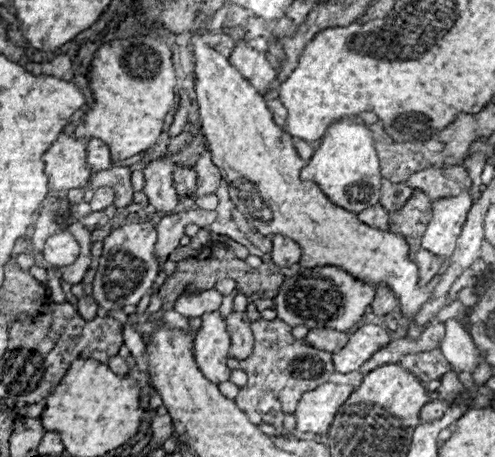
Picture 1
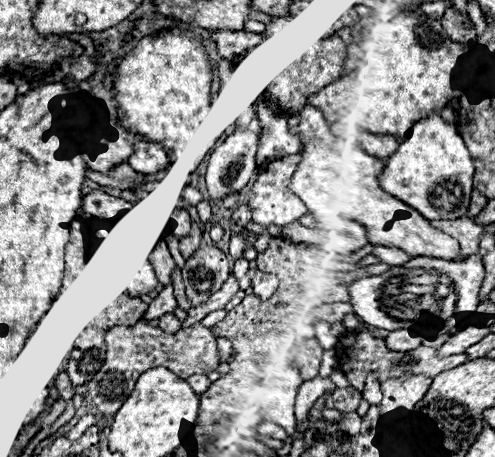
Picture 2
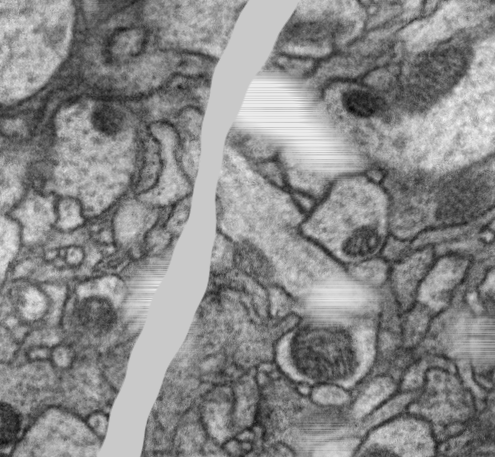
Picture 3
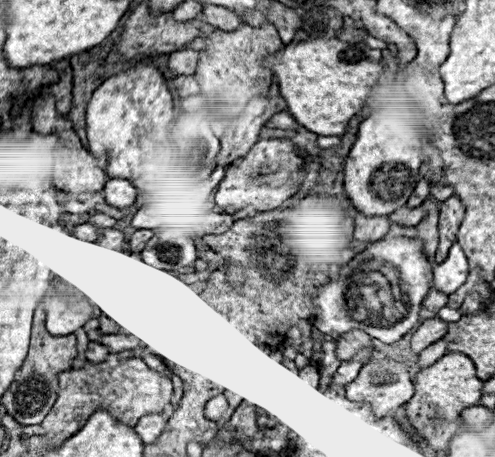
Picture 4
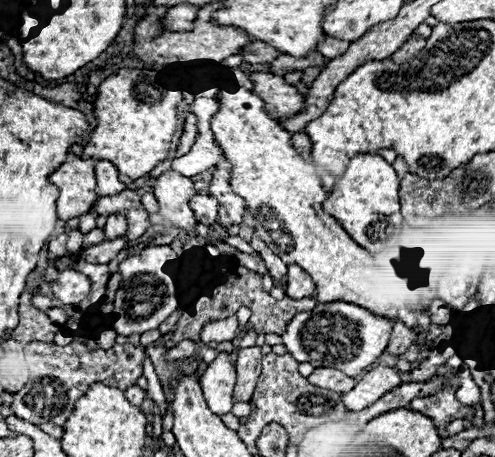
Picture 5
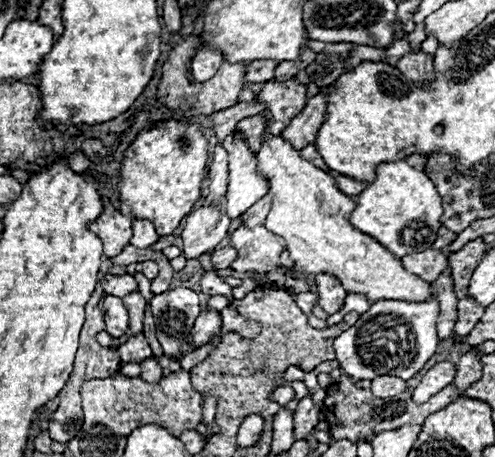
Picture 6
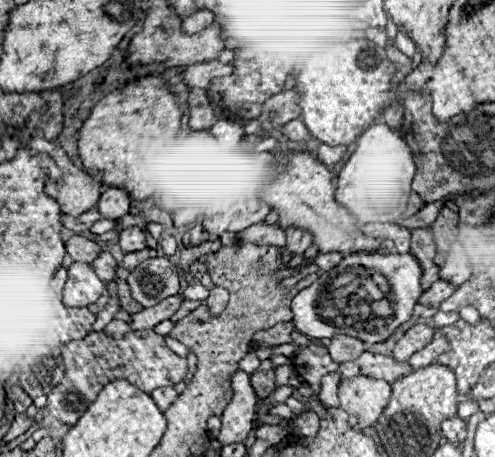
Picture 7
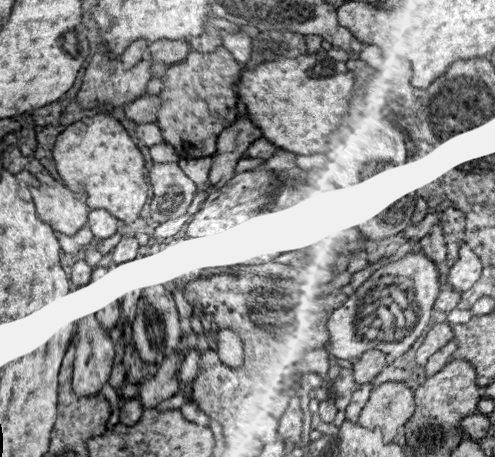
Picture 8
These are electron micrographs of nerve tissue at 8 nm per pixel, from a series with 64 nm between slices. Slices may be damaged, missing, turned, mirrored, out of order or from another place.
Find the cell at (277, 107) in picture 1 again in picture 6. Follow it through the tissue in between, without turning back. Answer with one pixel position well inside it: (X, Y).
(310, 154)

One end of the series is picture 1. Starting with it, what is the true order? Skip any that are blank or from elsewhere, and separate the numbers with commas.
1, 5, 3, 6, 2, 7, 8, 4

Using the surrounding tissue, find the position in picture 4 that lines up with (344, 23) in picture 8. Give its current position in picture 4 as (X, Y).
(384, 9)

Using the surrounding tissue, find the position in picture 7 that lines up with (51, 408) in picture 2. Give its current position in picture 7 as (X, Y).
(1, 420)

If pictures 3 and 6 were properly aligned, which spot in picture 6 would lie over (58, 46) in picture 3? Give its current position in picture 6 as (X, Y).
(143, 67)

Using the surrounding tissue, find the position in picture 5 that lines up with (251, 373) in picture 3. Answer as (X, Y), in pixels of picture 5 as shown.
(258, 346)

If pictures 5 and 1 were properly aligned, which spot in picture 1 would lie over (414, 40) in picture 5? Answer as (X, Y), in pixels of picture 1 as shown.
(381, 6)

